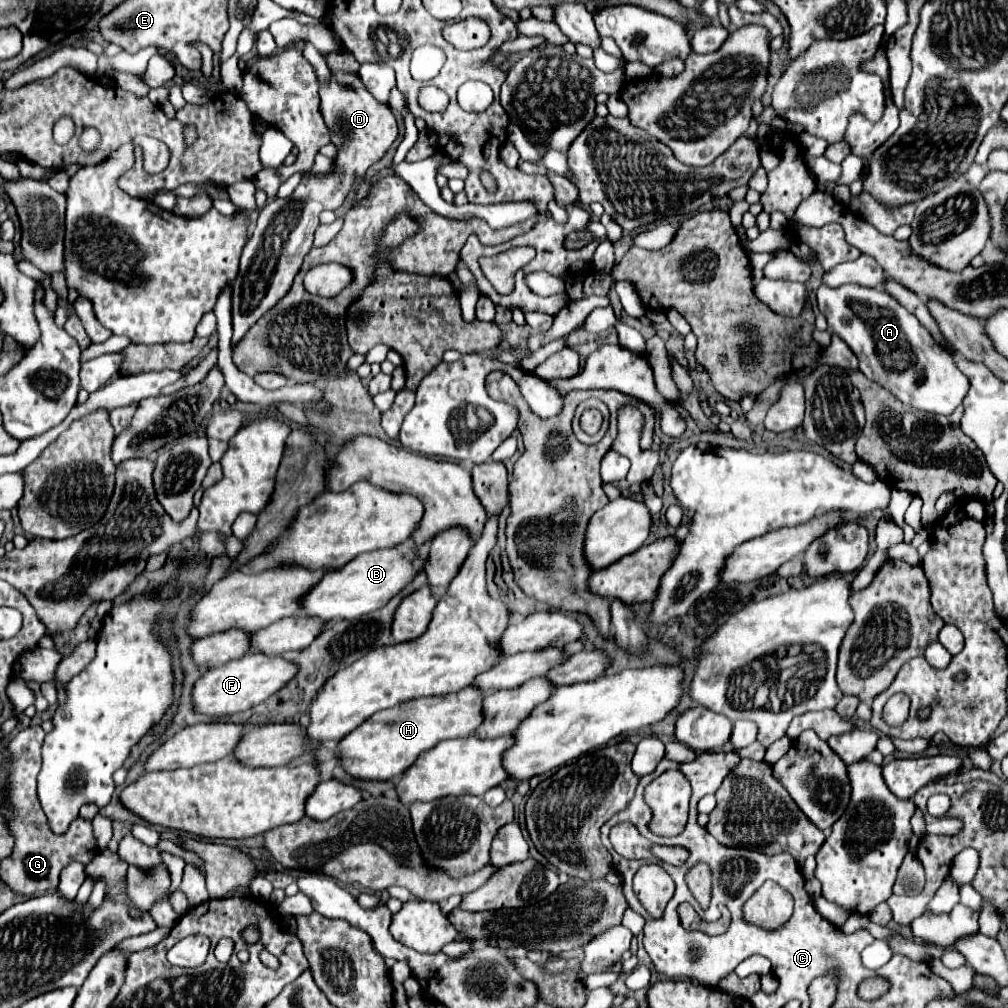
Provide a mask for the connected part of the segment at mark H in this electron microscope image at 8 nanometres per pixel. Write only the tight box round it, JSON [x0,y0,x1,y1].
[336,685,484,781]

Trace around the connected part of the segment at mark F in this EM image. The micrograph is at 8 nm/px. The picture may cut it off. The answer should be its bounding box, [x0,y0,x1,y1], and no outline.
[192,653,296,717]

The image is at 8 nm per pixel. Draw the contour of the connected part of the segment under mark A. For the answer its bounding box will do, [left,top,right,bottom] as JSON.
[816,283,968,415]

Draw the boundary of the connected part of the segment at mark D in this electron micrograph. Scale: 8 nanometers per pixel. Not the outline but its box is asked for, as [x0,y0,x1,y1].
[232,71,398,347]

